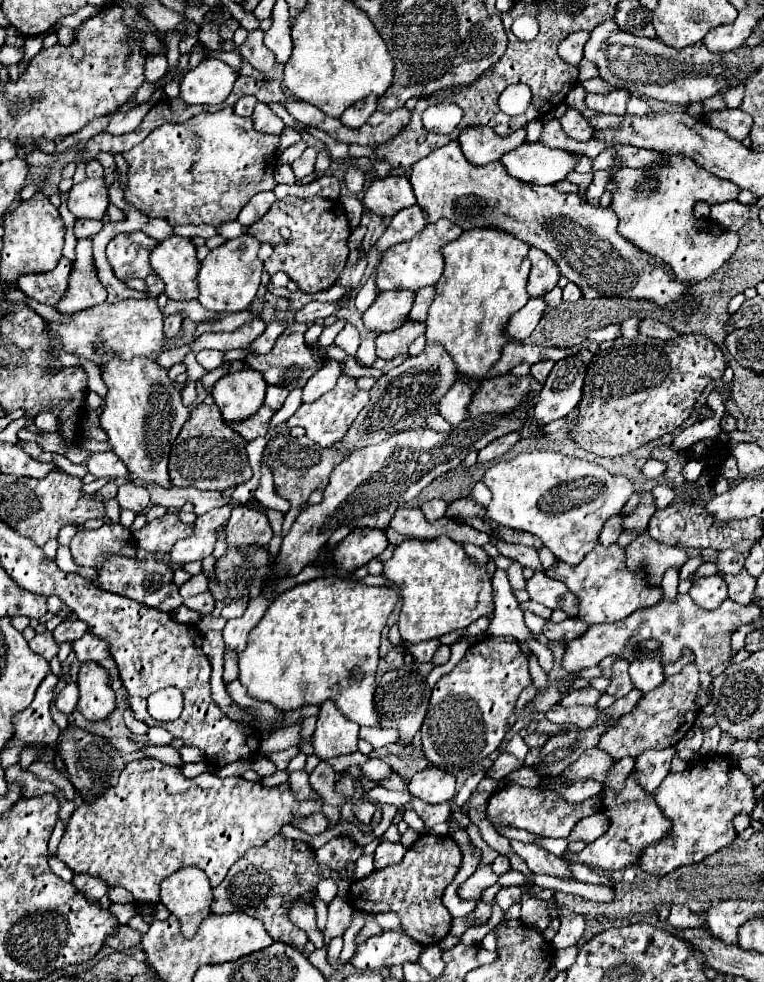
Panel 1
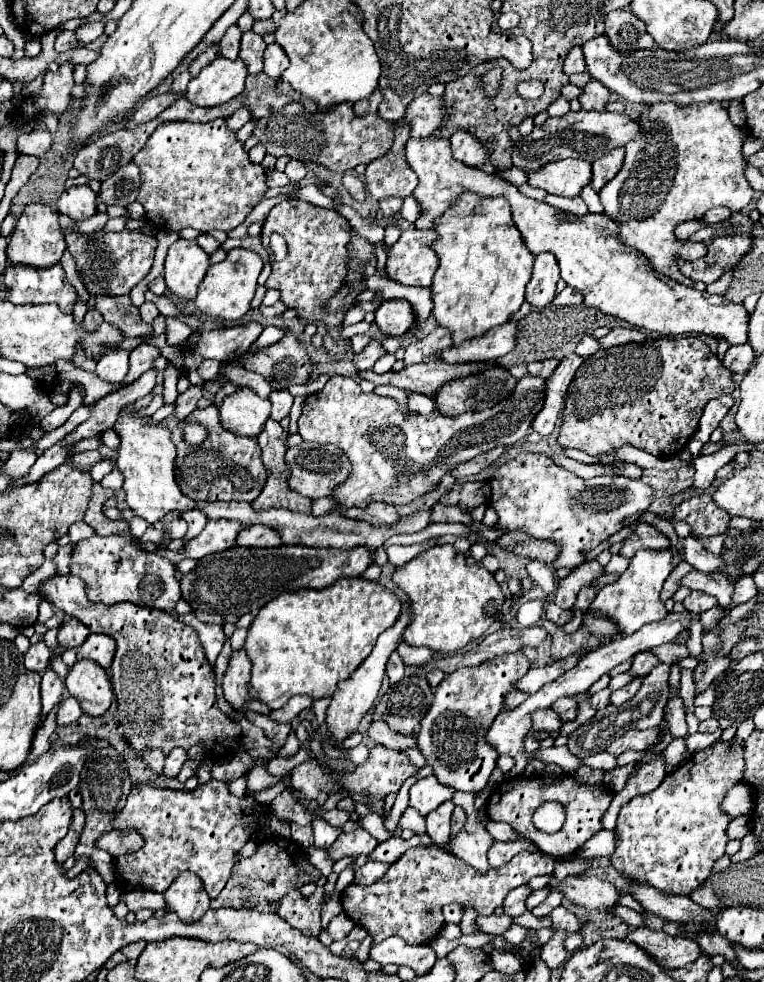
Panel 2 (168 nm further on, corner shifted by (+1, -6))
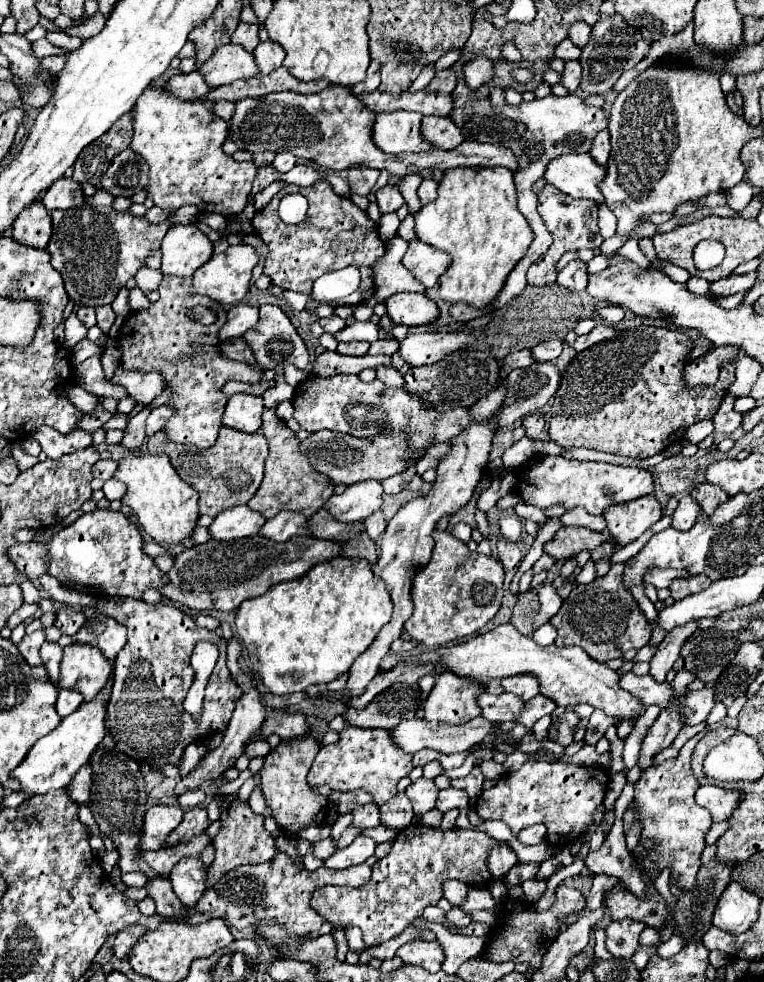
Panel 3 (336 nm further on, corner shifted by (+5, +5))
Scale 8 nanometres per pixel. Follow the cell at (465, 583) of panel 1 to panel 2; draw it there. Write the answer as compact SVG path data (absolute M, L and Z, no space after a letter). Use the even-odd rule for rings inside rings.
M452 544L432 546L408 564L398 566L392 582L404 590L412 608L412 622L404 630L404 642L442 654L452 654L478 640L500 618L506 600L494 576L478 564L468 566L466 556L458 554Z

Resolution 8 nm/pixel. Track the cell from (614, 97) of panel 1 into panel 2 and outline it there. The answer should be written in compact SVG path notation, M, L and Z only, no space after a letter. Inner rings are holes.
M590 80L584 86L584 94L578 98L584 110L606 110L608 102L610 102L610 90L606 90L598 80Z

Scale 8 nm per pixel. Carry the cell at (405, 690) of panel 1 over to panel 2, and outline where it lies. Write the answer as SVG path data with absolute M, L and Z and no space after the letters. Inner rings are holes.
M404 676L398 684L392 684L374 706L374 720L384 720L394 732L400 732L404 736L412 736L420 724L420 720L426 716L426 712L432 706L434 692L424 676Z

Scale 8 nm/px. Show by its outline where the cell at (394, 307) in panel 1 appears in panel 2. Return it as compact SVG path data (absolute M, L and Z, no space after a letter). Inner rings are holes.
M386 300L374 314L376 314L376 326L386 336L402 336L414 324L412 306L406 300Z

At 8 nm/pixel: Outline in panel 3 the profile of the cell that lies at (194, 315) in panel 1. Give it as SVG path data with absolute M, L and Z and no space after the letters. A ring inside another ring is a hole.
M104 305L104 307L96 307L96 319L98 319L96 325L98 325L104 333L108 333L110 327L112 327L112 323L114 323L114 319L116 319L116 315L114 315L114 311L112 311L110 305Z

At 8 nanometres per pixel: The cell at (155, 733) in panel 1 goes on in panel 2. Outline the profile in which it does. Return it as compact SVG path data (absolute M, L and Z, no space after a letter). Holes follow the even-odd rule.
M174 748L174 750L166 756L164 774L166 774L166 776L178 776L184 760L186 760L186 750L184 750L184 748Z

